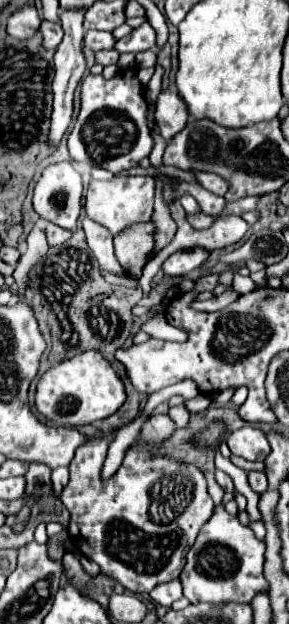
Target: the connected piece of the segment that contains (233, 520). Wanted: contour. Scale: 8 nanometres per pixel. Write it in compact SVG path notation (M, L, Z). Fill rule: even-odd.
M215 507L213 517L201 527L193 547L187 551L187 563L181 571L183 595L189 603L251 603L255 595L267 593L269 583L263 575L265 543L241 525L235 515Z

